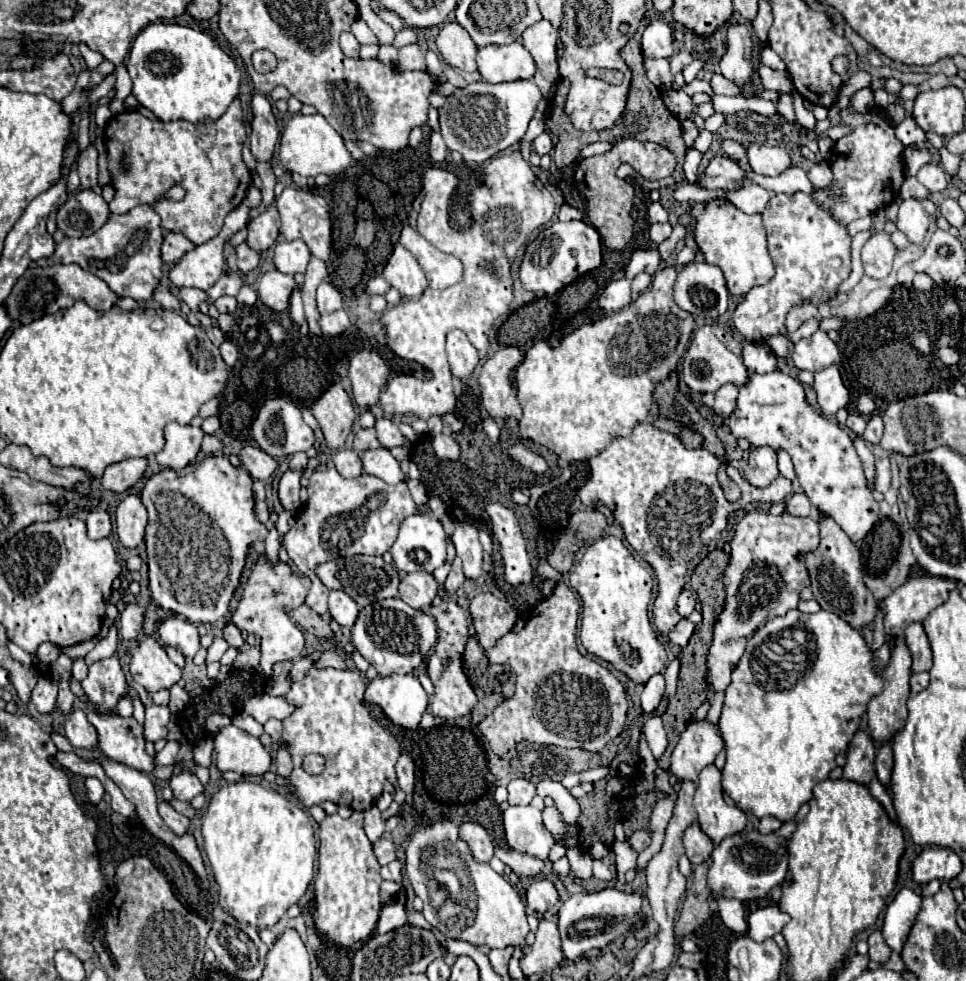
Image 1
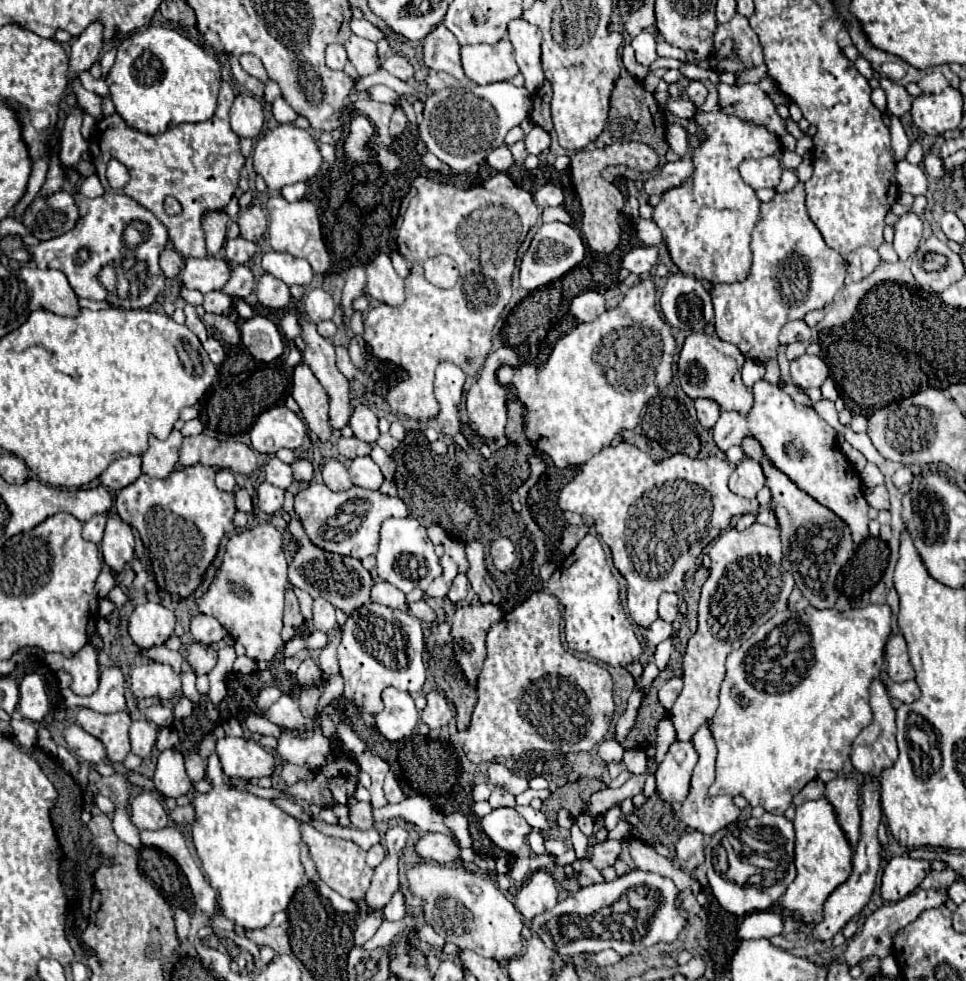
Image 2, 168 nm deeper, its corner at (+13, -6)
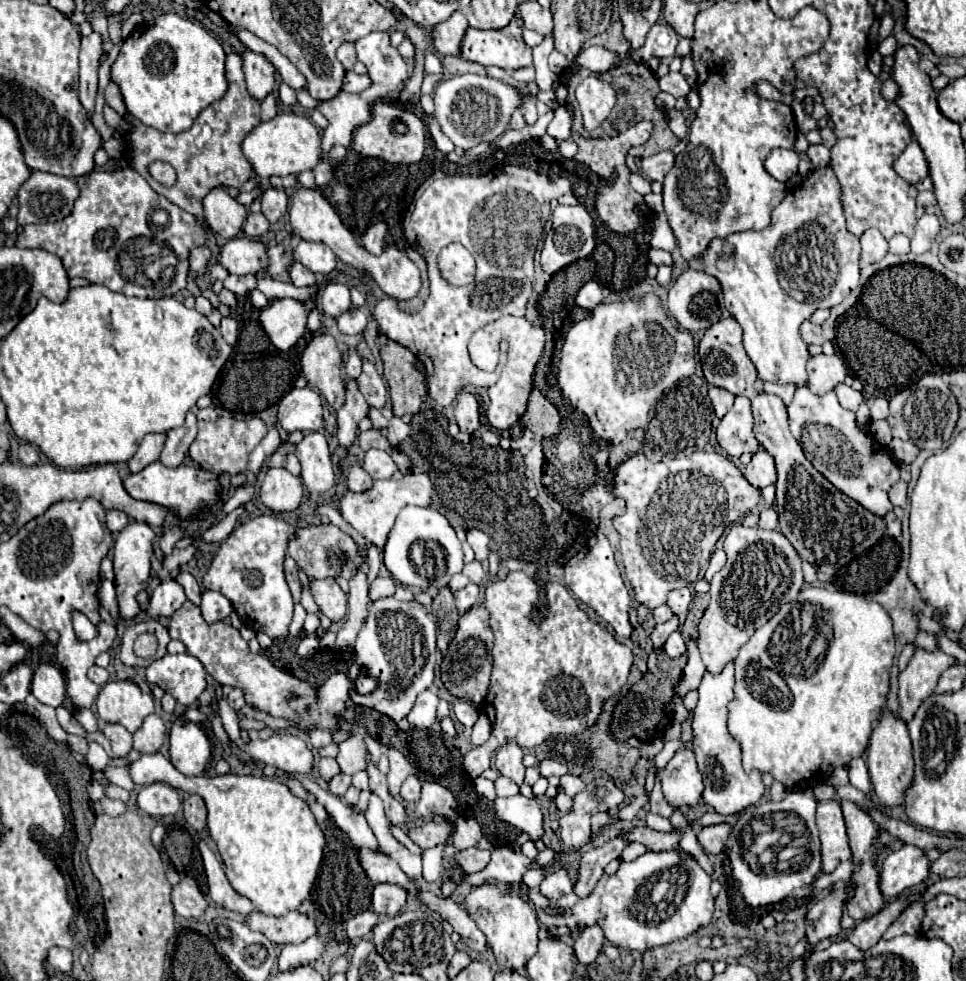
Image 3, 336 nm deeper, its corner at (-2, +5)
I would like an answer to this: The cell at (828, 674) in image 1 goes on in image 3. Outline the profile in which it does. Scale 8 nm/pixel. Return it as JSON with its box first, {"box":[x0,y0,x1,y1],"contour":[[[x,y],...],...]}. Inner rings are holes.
{"box":[728,586,894,791],"contour":[[[810,586],[801,590],[797,601],[801,604],[814,604],[816,623],[812,629],[810,643],[802,643],[800,637],[792,633],[792,623],[784,619],[790,614],[792,605],[789,603],[782,606],[766,625],[762,625],[752,635],[752,639],[740,649],[738,657],[734,659],[736,699],[728,705],[728,731],[742,747],[744,771],[750,773],[756,769],[760,773],[770,773],[790,791],[798,787],[816,787],[824,783],[830,777],[832,769],[848,765],[852,759],[864,753],[872,731],[872,723],[876,723],[878,715],[884,709],[890,685],[890,667],[894,663],[892,619],[880,603],[872,601],[870,594],[858,595],[842,589],[836,591],[831,586]],[[806,671],[808,677],[804,677]],[[744,687],[752,687],[752,693],[744,693]],[[788,689],[792,695],[788,695]],[[758,699],[764,699],[764,703],[768,705],[762,703],[760,707]]]}

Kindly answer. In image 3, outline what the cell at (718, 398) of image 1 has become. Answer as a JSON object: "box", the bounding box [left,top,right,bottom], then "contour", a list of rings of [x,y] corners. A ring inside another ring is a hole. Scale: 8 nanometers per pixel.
{"box":[708,387,734,417],"contour":[[[710,387],[708,395],[710,395],[710,399],[712,399],[714,413],[716,413],[718,417],[724,417],[724,415],[732,409],[732,405],[734,405],[734,395],[732,395],[730,391],[726,391],[726,389]]]}

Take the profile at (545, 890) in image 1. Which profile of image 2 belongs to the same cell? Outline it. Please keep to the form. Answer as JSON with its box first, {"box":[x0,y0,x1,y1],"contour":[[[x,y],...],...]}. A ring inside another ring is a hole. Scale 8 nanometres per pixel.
{"box":[515,870,557,918],"contour":[[[537,870],[517,892],[515,908],[527,918],[535,918],[545,910],[551,910],[557,904],[557,888],[555,880],[549,872]]]}

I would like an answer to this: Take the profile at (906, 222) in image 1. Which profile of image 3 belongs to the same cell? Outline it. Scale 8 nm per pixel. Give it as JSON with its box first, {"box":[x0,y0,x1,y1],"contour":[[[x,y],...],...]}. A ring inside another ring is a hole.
{"box":[912,213,940,253],"contour":[[[924,213],[914,227],[914,235],[912,235],[912,253],[926,253],[936,235],[940,233],[940,221],[934,213]]]}

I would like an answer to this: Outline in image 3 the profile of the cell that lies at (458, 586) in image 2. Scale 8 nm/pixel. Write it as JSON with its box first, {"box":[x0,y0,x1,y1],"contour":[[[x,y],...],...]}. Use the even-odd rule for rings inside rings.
{"box":[456,583,480,613],"contour":[[[470,583],[470,585],[466,585],[464,589],[456,591],[456,607],[458,607],[460,613],[468,611],[470,607],[474,607],[474,605],[480,601],[478,591],[480,591],[480,589],[478,589],[476,583]]]}

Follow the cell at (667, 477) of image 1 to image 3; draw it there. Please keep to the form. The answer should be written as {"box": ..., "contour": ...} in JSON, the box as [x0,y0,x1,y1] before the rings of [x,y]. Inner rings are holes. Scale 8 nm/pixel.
{"box":[611,449,760,609],"contour":[[[698,449],[660,463],[650,461],[644,453],[630,455],[614,471],[611,495],[626,501],[626,513],[622,517],[614,517],[614,527],[620,533],[620,551],[626,577],[634,587],[636,601],[648,609],[664,605],[670,591],[694,583],[700,575],[700,567],[708,563],[722,531],[742,515],[756,509],[760,501],[760,489],[746,481],[742,471],[728,455],[722,455],[714,449]]]}

